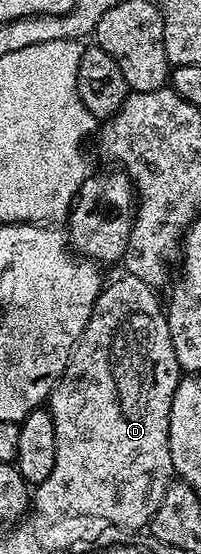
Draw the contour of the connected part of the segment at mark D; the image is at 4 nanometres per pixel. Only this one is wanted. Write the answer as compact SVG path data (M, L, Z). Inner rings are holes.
M126 274L120 275L120 280L115 280L106 285L103 291L99 293L97 302L93 306L93 314L91 315L90 322L85 326L85 330L81 334L81 338L77 342L77 346L71 352L71 357L67 363L67 369L63 371L63 377L55 383L55 388L49 397L49 411L53 418L53 430L57 430L57 463L53 466L53 474L49 474L49 478L45 478L45 482L41 482L33 492L33 508L43 508L43 512L55 512L55 508L67 508L67 512L99 512L95 518L99 522L109 522L116 524L119 528L135 528L131 530L143 530L148 527L153 518L153 514L157 514L157 506L161 506L161 498L165 498L165 490L169 490L169 486L173 483L173 471L170 460L170 407L173 404L174 391L177 390L179 381L181 379L181 369L177 362L177 354L173 350L173 338L169 334L169 326L167 325L167 313L161 300L158 300L156 289L150 288L141 278L136 276L129 276Z

